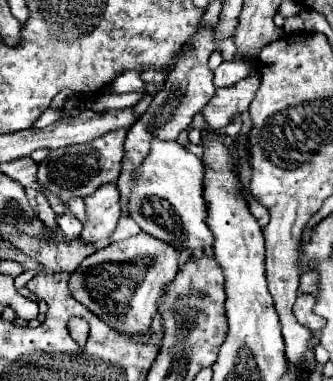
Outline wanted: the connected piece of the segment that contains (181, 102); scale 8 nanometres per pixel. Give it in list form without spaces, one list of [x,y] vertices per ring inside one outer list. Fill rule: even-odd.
[[[202,27],[194,35],[194,39],[188,43],[188,51],[176,61],[172,71],[166,75],[164,89],[152,97],[152,103],[150,103],[148,111],[128,129],[128,137],[126,137],[126,143],[124,143],[126,155],[124,155],[124,161],[122,161],[122,173],[120,173],[120,179],[116,183],[118,191],[120,191],[120,205],[124,209],[122,215],[128,215],[126,201],[128,201],[128,191],[132,189],[132,171],[136,171],[136,167],[140,167],[140,163],[148,155],[150,141],[154,137],[162,139],[162,141],[176,141],[178,133],[188,129],[188,125],[192,123],[192,117],[216,93],[216,87],[212,83],[212,71],[208,67],[208,57],[214,49],[216,49],[216,43],[214,43],[214,35],[212,35],[212,27]]]

